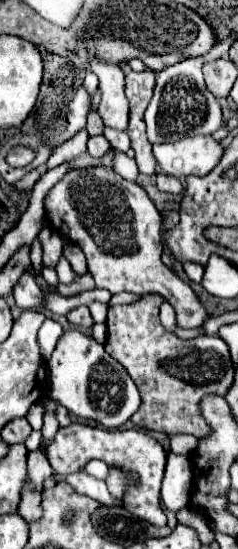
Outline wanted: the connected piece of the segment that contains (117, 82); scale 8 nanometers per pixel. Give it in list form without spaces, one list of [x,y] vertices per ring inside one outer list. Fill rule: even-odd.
[[[96,56],[88,58],[90,70],[100,80],[102,102],[100,102],[100,116],[106,128],[126,130],[128,126],[128,98],[124,94],[124,72],[116,64],[108,64]]]

